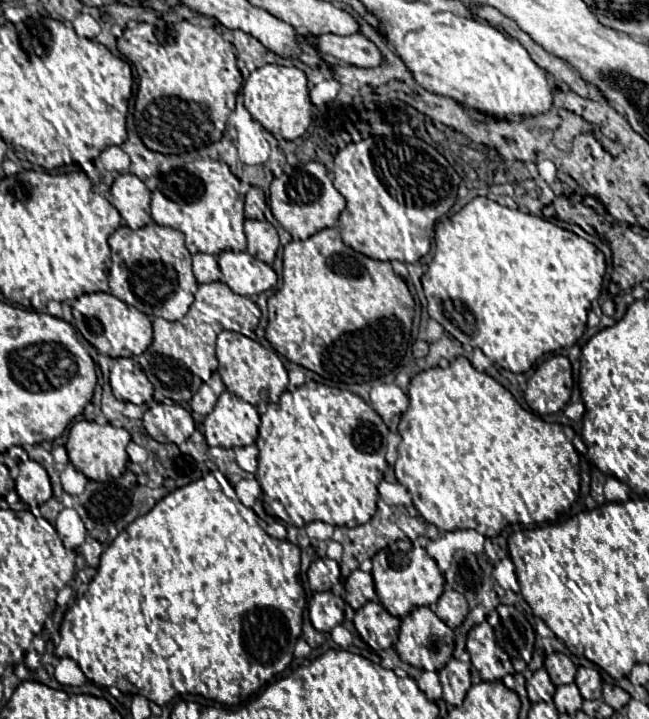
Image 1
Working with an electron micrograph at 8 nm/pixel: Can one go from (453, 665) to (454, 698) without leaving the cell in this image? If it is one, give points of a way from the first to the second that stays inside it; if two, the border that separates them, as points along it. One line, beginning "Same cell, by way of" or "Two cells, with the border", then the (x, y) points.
Same cell, by way of (467, 682)

